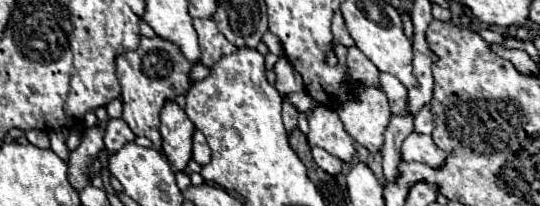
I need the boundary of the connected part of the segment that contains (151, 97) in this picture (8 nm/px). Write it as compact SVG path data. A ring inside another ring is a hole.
M141 38L141 46L135 52L125 52L117 56L117 80L121 84L123 100L123 120L129 124L135 136L145 136L161 150L159 134L159 112L167 100L175 100L179 94L189 90L189 70L191 62L183 58L179 48L171 42L157 38Z

